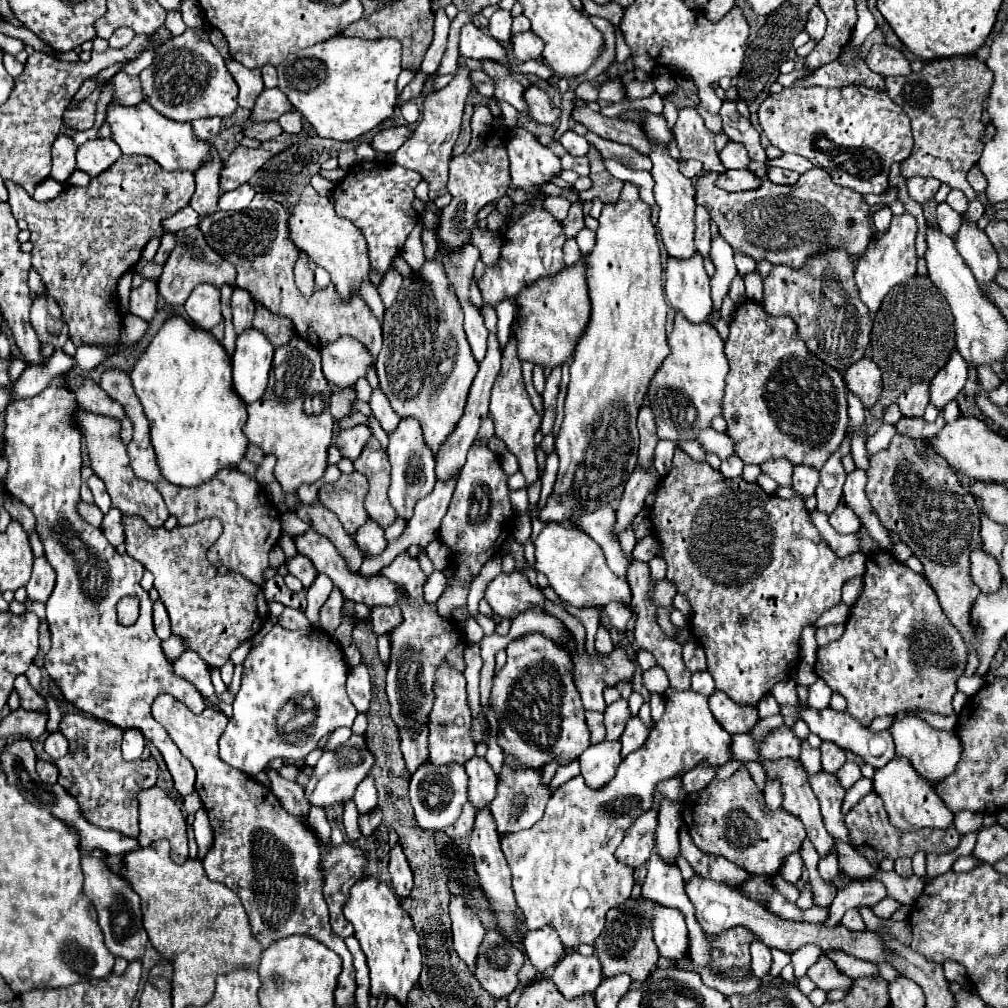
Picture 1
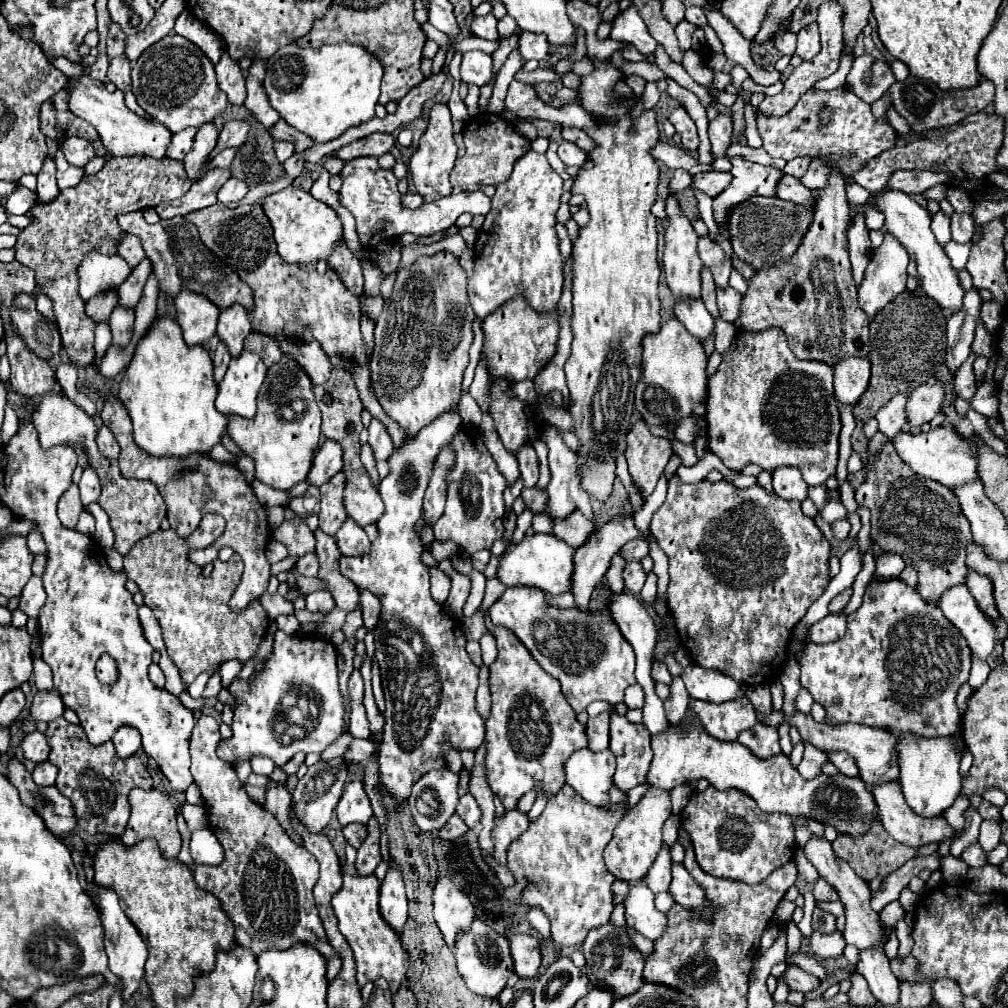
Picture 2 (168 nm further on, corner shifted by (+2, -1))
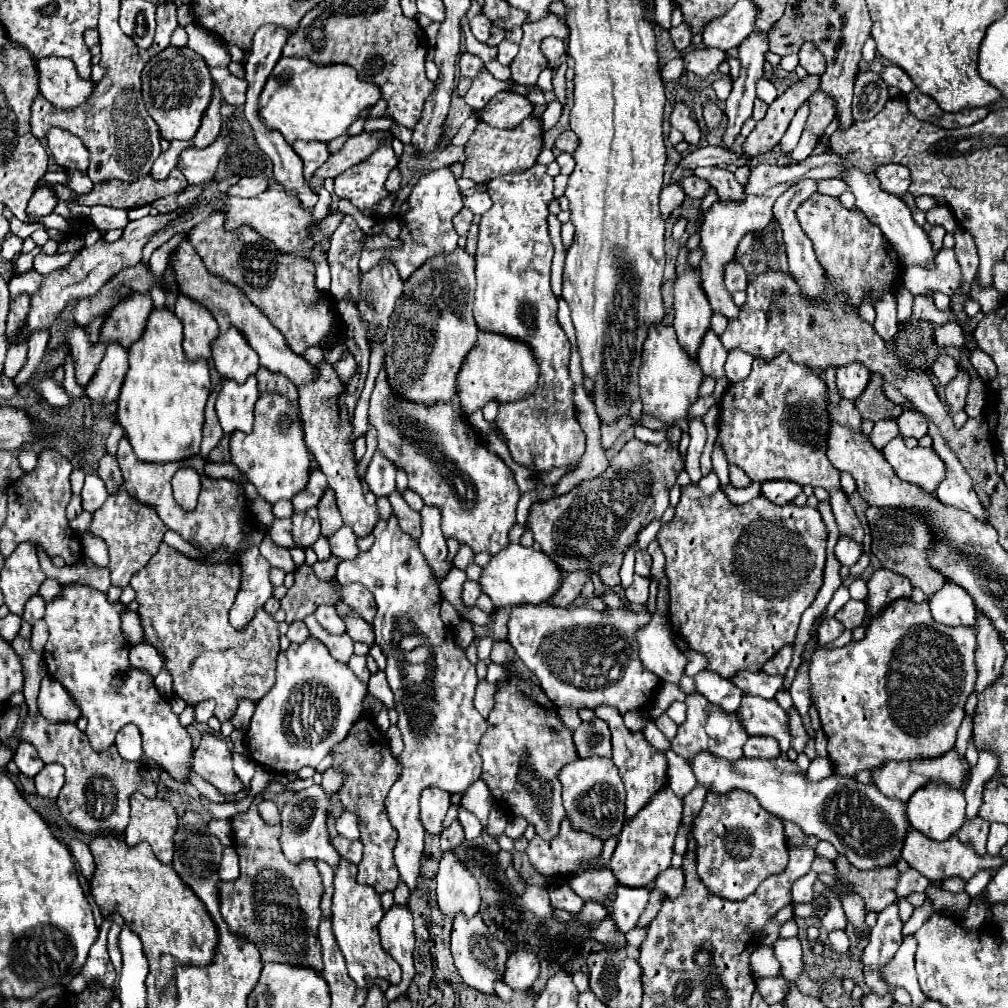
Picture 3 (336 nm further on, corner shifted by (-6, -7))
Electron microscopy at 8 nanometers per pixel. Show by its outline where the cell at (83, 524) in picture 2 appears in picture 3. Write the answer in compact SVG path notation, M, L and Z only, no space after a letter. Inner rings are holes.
M83 534L83 552L93 560L95 566L99 568L105 568L109 564L109 554L107 554L107 546L101 538L97 536L91 536L91 534Z

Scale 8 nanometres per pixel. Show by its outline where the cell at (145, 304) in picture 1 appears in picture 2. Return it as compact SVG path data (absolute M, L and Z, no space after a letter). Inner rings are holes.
M117 306L111 314L111 330L113 330L113 344L125 346L131 340L133 334L133 322L135 322L135 310L123 310L123 306Z

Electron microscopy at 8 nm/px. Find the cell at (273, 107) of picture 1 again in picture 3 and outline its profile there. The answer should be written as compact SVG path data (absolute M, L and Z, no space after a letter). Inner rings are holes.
M219 136L211 146L207 148L187 148L181 152L179 156L179 170L183 172L183 176L187 178L189 184L201 184L207 182L215 176L217 164L221 160L221 156L225 154L227 144L231 144L231 138L227 136Z

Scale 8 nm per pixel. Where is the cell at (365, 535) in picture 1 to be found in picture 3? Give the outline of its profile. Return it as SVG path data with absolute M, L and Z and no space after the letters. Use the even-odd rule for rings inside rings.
M343 526L339 528L339 532L331 534L329 538L329 546L331 546L331 554L339 560L353 560L359 556L359 550L357 550L357 536L351 532L351 528Z

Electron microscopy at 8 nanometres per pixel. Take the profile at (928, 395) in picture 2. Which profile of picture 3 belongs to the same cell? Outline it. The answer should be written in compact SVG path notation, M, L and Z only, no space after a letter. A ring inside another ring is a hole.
M903 412L897 418L897 426L899 426L899 436L913 436L913 438L923 438L927 434L927 424L925 418L919 416L917 412Z

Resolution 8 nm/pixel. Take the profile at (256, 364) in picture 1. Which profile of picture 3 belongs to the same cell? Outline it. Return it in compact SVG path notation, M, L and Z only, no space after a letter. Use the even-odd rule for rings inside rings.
M247 378L245 384L237 384L233 380L225 380L217 394L215 412L221 422L225 434L235 430L251 432L253 428L253 406L259 398L257 378Z

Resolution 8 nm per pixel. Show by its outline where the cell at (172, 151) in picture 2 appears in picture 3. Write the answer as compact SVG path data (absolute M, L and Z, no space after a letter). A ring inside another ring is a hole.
M171 142L171 148L169 148L167 152L163 152L163 154L155 160L155 164L153 164L153 168L151 168L149 174L155 176L155 180L165 180L167 174L175 168L179 154L181 154L185 148L189 148L189 146L191 146L191 142Z

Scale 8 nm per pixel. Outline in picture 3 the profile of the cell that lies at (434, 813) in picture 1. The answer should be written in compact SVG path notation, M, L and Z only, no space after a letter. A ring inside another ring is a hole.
M425 788L419 798L421 806L421 822L429 834L439 834L443 830L443 818L451 806L449 792L441 788Z

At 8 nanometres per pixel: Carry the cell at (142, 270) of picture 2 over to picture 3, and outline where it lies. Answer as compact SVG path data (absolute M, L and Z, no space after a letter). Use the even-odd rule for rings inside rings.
M131 294L129 298L121 300L121 304L117 304L105 318L105 324L101 328L101 342L117 342L119 346L129 348L143 334L151 310L153 300L149 294Z

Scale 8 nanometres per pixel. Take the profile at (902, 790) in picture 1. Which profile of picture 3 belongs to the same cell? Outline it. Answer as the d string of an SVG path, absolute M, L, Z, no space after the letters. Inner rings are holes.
M909 828L907 838L905 838L905 846L903 846L903 860L911 868L915 868L921 876L925 876L929 882L943 882L943 880L953 878L953 876L959 876L963 880L971 880L971 876L975 876L975 872L997 870L997 868L1003 866L1003 858L1001 856L985 854L985 858L983 858L969 844L961 844L955 838L957 836L951 836L945 842L933 842L927 836L923 836L921 832L913 832L913 828Z

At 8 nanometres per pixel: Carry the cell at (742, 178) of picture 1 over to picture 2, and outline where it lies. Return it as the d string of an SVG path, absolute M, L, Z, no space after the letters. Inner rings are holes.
M701 172L693 176L693 186L715 198L731 184L731 172Z

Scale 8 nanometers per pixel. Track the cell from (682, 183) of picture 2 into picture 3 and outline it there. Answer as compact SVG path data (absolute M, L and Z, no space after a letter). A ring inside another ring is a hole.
M673 182L673 184L663 188L663 192L659 196L659 212L661 212L665 222L667 222L669 214L683 202L683 198L685 198L685 192L683 192L683 188L679 184Z

